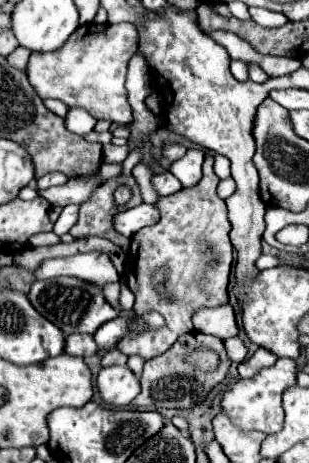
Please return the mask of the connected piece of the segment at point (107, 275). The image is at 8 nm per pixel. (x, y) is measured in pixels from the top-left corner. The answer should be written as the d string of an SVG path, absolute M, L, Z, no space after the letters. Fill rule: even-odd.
M89 251L89 253L79 253L73 257L47 259L35 271L35 275L37 275L37 279L73 275L77 279L85 279L85 281L91 281L91 283L101 285L101 287L105 283L119 279L117 269L113 267L109 255L103 251Z

